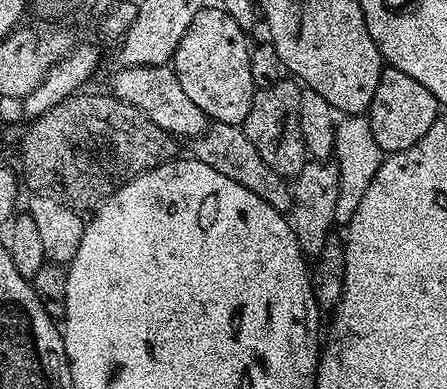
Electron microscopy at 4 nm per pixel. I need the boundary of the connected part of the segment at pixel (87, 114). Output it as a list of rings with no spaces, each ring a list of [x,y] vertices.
[[[76,93],[68,96],[65,100],[60,101],[54,108],[49,109],[42,116],[32,120],[28,124],[29,128],[21,135],[21,167],[19,166],[20,174],[23,176],[23,183],[30,187],[30,192],[33,195],[42,195],[43,197],[51,197],[55,201],[59,201],[63,205],[67,205],[72,211],[78,213],[89,213],[101,206],[110,195],[113,195],[120,189],[124,183],[129,183],[137,175],[142,175],[145,171],[155,169],[161,163],[167,163],[170,159],[178,154],[177,144],[178,140],[170,135],[168,131],[155,125],[139,109],[133,107],[131,104],[124,103],[121,99],[115,98],[111,93],[106,95],[83,95],[85,93]]]

